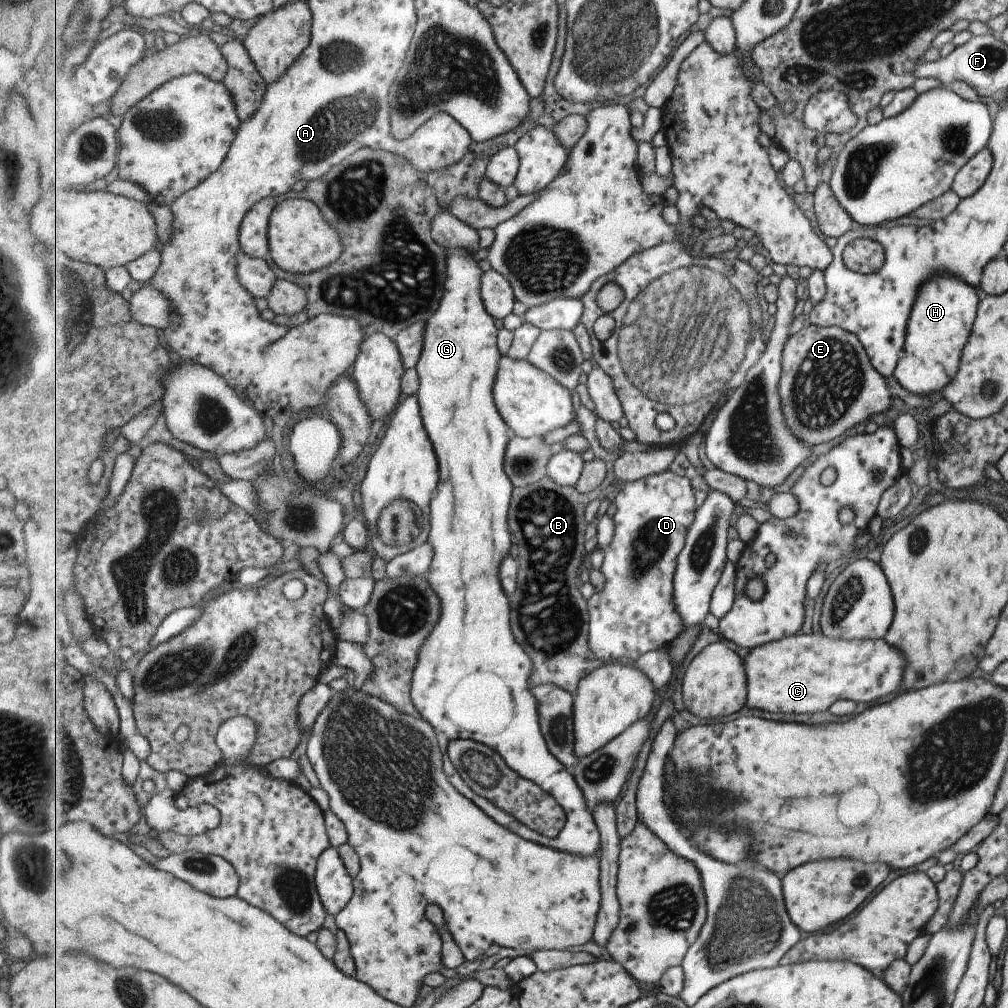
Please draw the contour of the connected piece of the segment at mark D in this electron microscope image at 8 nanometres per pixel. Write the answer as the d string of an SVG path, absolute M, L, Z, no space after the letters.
M667 470L638 481L625 481L613 502L616 511L612 518L616 531L609 548L603 550L604 558L599 569L604 575L605 586L601 593L588 599L591 614L589 646L605 663L629 661L637 664L638 658L645 653L669 646L686 628L674 599L674 578L688 530L696 520L697 500L689 478Z

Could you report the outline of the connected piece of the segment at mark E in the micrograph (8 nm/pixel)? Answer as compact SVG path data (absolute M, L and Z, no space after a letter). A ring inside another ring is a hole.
M805 323L784 350L780 395L788 425L810 447L837 438L851 426L891 408L884 378L871 366L856 335L842 328Z

